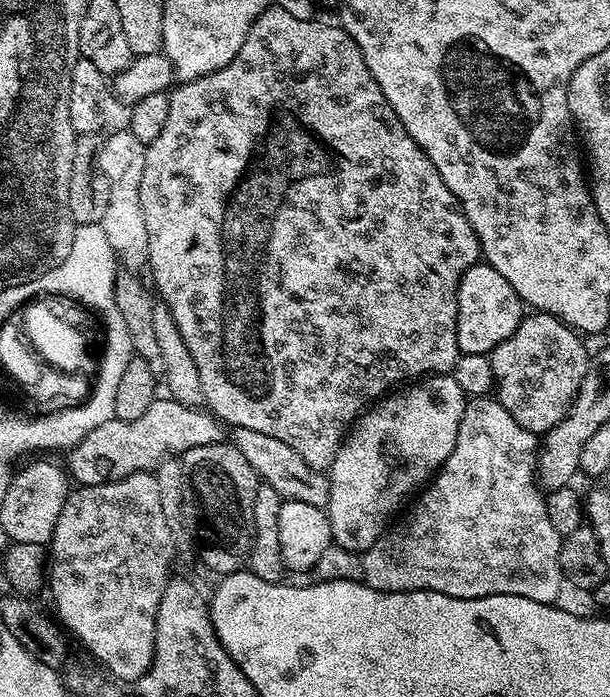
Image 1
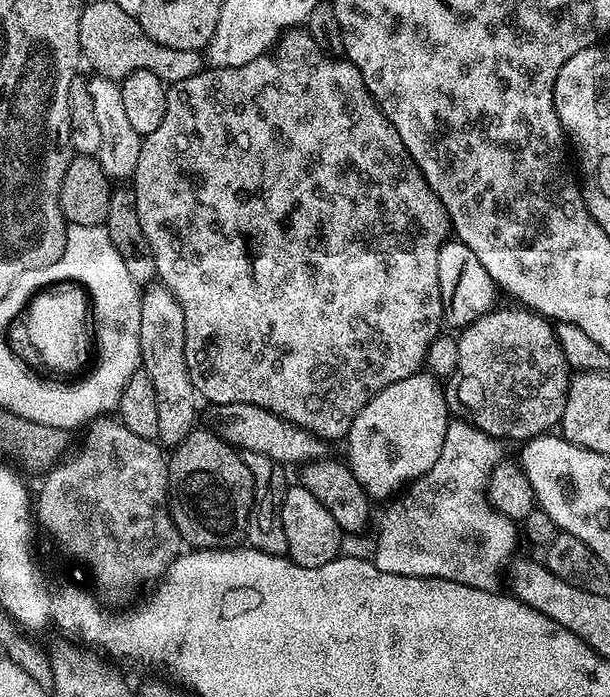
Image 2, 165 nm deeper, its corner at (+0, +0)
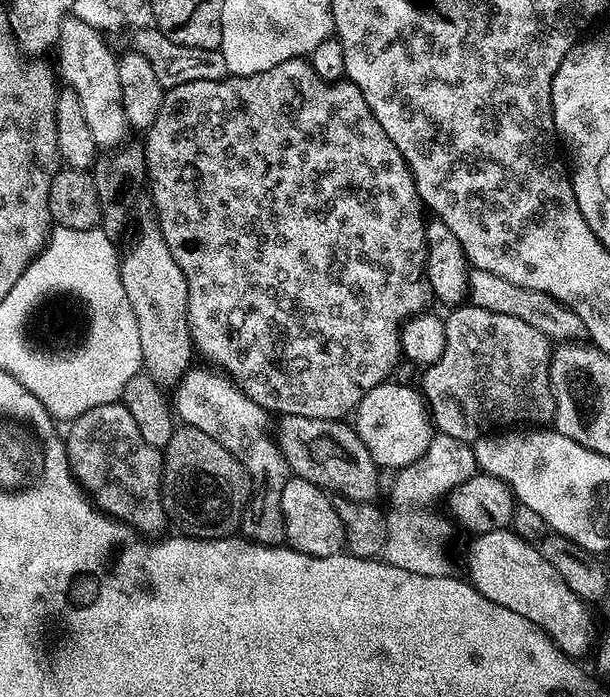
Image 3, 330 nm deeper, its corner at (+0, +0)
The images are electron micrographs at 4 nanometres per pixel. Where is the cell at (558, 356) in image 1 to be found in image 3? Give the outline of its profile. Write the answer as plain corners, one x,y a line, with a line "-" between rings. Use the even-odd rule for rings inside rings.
471,302
449,312
444,320
446,350
438,362
423,369
422,395
435,431
475,442
501,426
547,425
556,414
550,386
553,345
548,337
522,318
494,314
494,310
482,310

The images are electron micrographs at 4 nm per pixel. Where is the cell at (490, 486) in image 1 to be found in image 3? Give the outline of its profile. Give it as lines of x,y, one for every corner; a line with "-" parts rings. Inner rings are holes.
443,434
433,435
430,446
426,446
426,454
395,473
396,481
392,484
392,492
396,495
396,509
387,513
388,542
383,559
396,568
410,570
410,574
453,575
448,544
439,540
440,532
432,528
432,516
424,508
430,507
435,500
443,501
449,492
471,476
477,475
477,472
476,454
471,443

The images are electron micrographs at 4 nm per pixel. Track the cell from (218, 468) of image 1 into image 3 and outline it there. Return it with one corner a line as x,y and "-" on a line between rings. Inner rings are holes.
187,426
177,427
170,442
163,448
164,515
177,524
183,535
198,540
222,540
231,537
240,527
244,511
252,499
252,479
244,464
210,434

